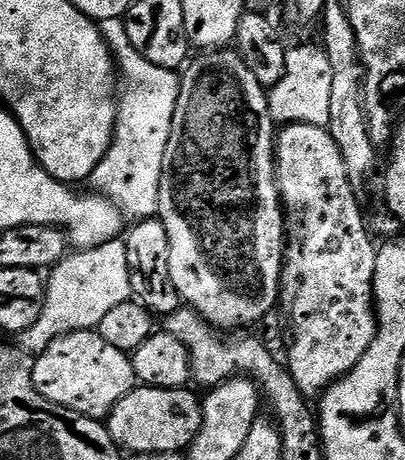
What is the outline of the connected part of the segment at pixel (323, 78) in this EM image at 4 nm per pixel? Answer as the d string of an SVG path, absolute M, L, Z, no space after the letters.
M308 44L302 45L301 48L289 47L284 58L284 73L282 74L282 78L268 92L268 105L270 106L270 114L272 115L273 121L280 126L287 126L289 124L309 124L310 126L318 126L319 128L327 126L330 122L330 89L333 83L334 70L330 70L330 58L326 58L323 47L316 46L316 48L311 48Z

